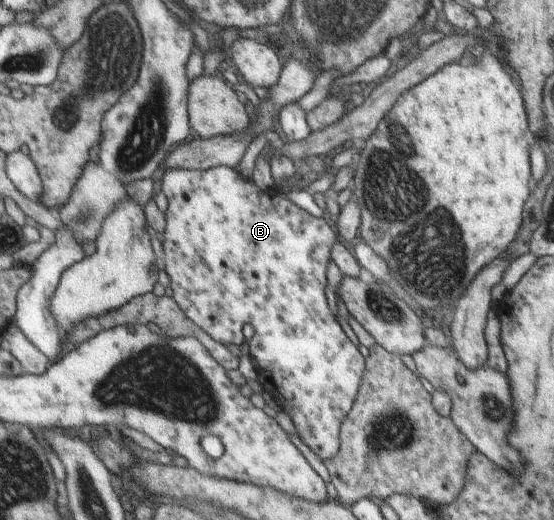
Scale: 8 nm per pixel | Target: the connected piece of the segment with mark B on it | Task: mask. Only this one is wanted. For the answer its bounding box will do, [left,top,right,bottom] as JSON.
[156,166,366,462]

